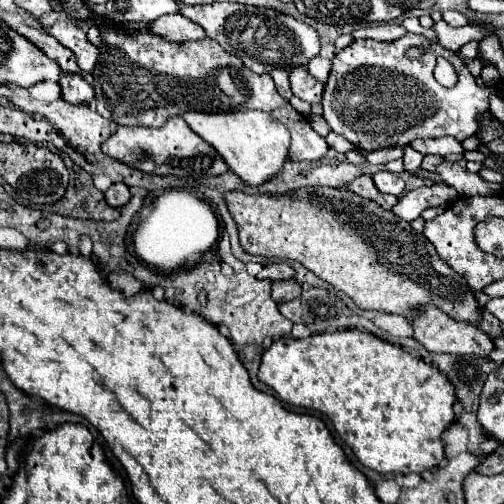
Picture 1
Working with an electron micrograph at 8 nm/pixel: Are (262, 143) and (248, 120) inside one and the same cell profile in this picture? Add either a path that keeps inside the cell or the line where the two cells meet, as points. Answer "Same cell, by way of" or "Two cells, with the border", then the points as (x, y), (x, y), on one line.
Same cell, by way of (255, 133)

